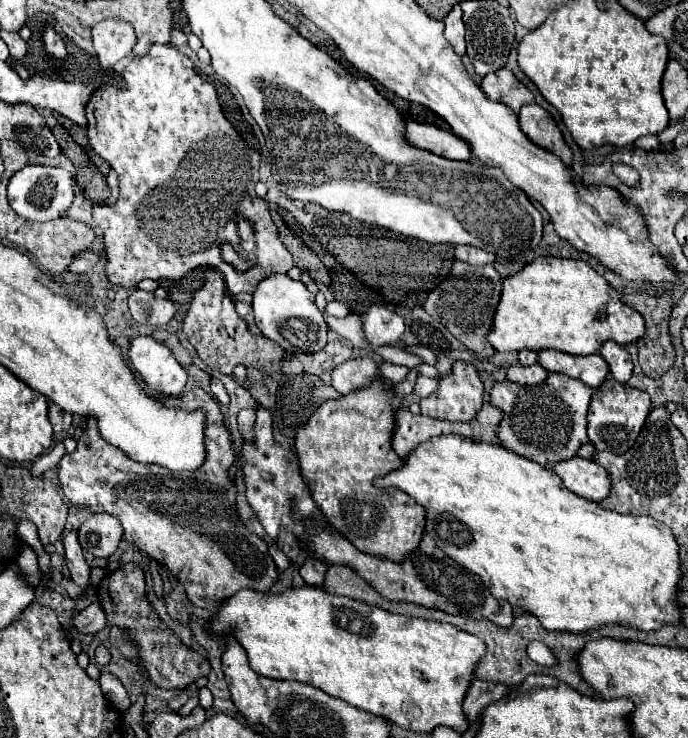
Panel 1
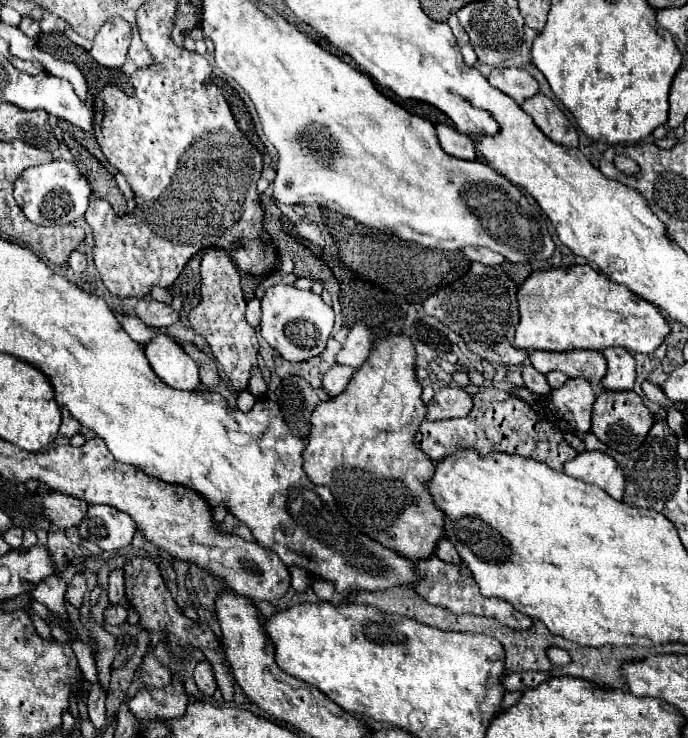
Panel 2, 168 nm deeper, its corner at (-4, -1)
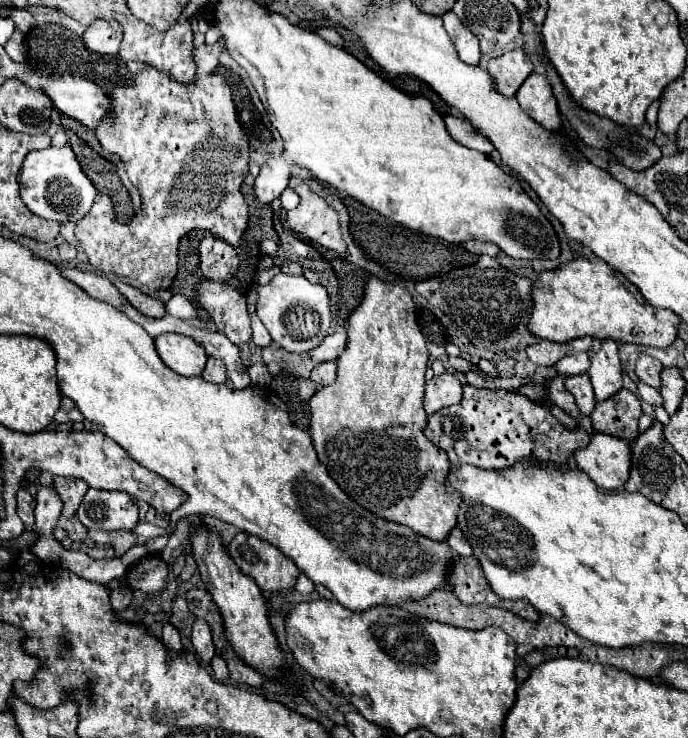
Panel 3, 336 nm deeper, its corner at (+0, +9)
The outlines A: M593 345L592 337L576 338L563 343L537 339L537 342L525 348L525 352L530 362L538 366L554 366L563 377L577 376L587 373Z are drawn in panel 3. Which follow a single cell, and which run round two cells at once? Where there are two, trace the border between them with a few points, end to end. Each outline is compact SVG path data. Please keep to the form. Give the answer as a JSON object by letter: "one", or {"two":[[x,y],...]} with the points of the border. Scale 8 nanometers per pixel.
{"A":{"two":[[591,352],[583,350],[565,355],[554,366]]}}

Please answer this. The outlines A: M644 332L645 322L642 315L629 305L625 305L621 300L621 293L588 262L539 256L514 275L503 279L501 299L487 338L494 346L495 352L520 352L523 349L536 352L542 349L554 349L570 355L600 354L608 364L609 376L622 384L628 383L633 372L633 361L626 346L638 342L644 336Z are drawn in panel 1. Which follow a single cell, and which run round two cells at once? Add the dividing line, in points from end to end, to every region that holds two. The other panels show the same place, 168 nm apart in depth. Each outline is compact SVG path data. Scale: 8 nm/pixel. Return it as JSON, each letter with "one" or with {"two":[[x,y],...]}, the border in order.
{"A":{"two":[[625,346],[614,341],[606,341],[598,350],[599,353]]}}

